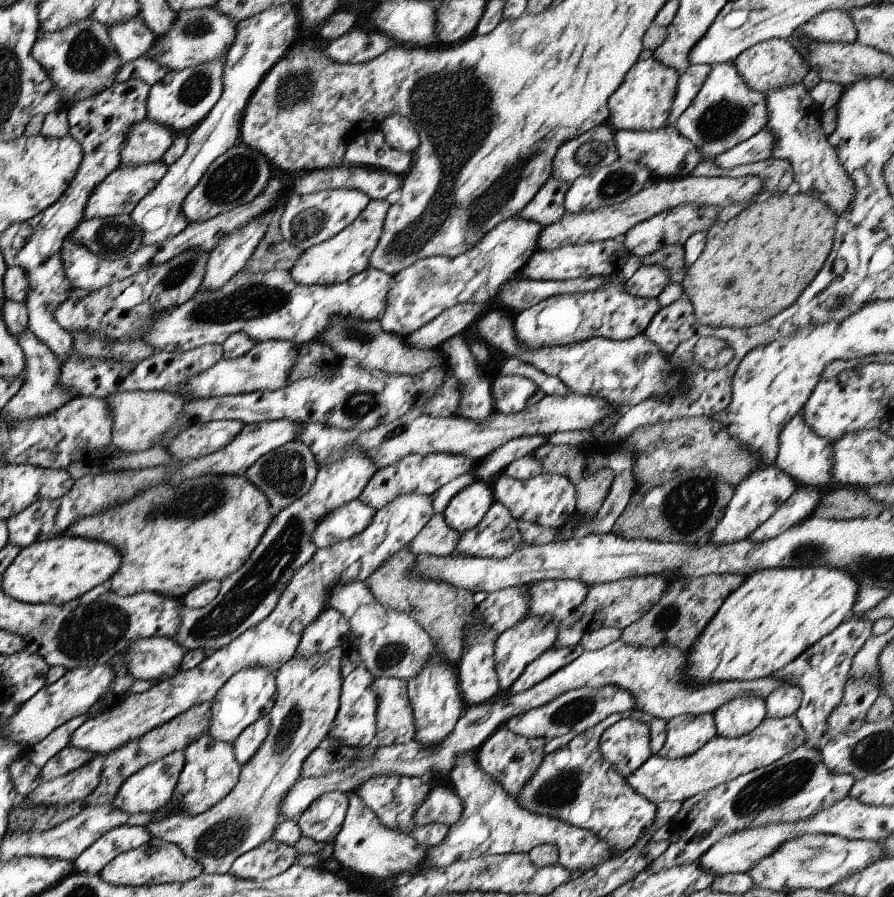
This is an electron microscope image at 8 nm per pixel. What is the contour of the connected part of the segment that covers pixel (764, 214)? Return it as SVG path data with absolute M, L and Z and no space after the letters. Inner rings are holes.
M787 192L773 193L762 201L753 201L741 209L739 214L731 217L728 221L721 221L708 228L704 248L697 256L692 265L688 266L683 280L680 282L682 292L687 295L689 304L696 321L699 324L710 327L751 327L763 321L773 318L782 310L785 310L802 293L802 290L811 282L811 279L817 274L821 265L825 262L829 251L831 250L834 226L837 215L829 210L829 206L823 204L816 198L811 198L808 194L795 193L790 195Z

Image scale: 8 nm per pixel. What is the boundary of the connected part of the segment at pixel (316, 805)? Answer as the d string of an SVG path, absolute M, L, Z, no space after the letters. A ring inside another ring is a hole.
M341 791L319 795L297 818L297 830L301 837L315 842L329 843L334 840L343 822L348 796Z

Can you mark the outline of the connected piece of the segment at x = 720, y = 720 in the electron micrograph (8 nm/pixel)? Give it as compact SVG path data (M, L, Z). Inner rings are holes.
M735 697L712 712L716 734L728 739L749 734L765 717L763 699Z

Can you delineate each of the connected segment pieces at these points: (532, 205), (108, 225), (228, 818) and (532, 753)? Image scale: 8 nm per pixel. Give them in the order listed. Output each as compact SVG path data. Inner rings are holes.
M550 174L535 196L517 215L538 222L542 227L557 222L564 213L564 194L568 184L553 178Z
M129 215L82 218L68 238L94 255L109 260L131 254L141 246L140 230Z
M339 646L330 648L323 654L312 654L306 659L296 659L293 656L273 672L276 697L267 714L270 718L268 735L265 736L256 753L253 753L253 756L240 766L235 786L217 804L201 814L165 815L147 823L145 828L153 843L161 841L175 844L185 856L201 863L203 873L209 874L227 873L230 864L238 856L271 839L275 827L279 824L282 798L286 796L292 784L301 778L301 765L305 757L317 746L323 744L323 740L332 727L338 709L342 654L343 651Z
M501 726L495 729L475 750L476 763L485 774L493 777L515 800L521 786L524 786L540 765L541 759L544 757L544 744L542 738L527 738Z

